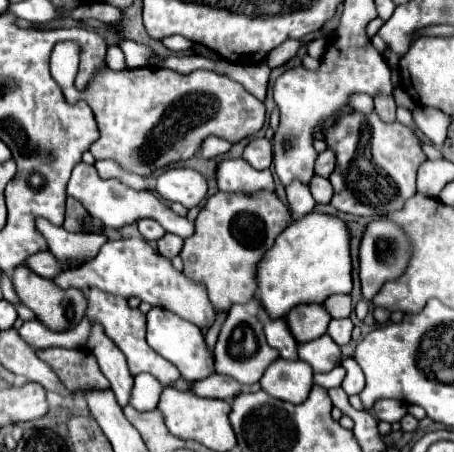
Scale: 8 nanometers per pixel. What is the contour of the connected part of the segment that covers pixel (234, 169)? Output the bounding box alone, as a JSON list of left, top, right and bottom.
[216,159,274,195]

